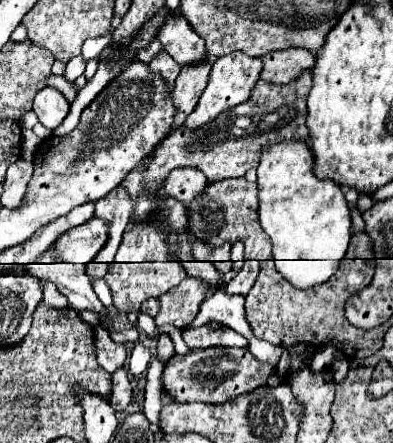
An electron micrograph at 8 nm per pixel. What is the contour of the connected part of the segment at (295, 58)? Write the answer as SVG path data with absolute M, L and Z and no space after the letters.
M303 48L279 50L263 56L263 72L261 78L271 84L289 84L299 78L301 72L311 70L315 66L317 56Z

